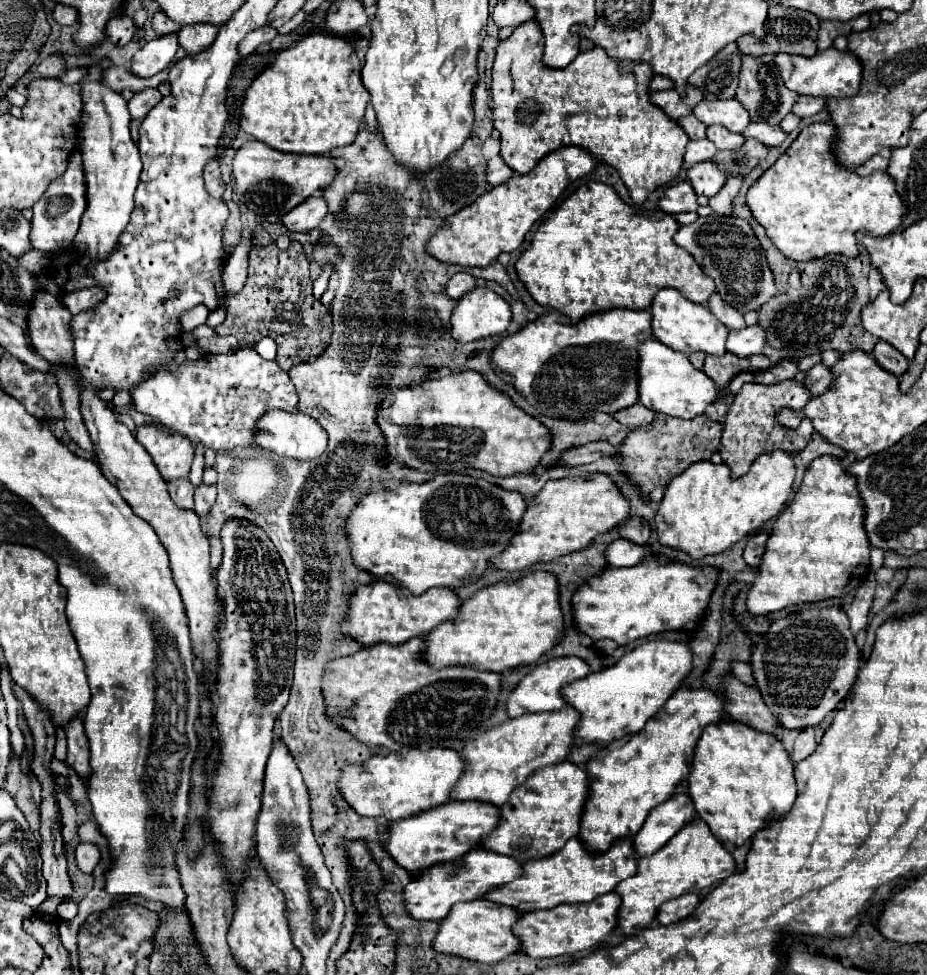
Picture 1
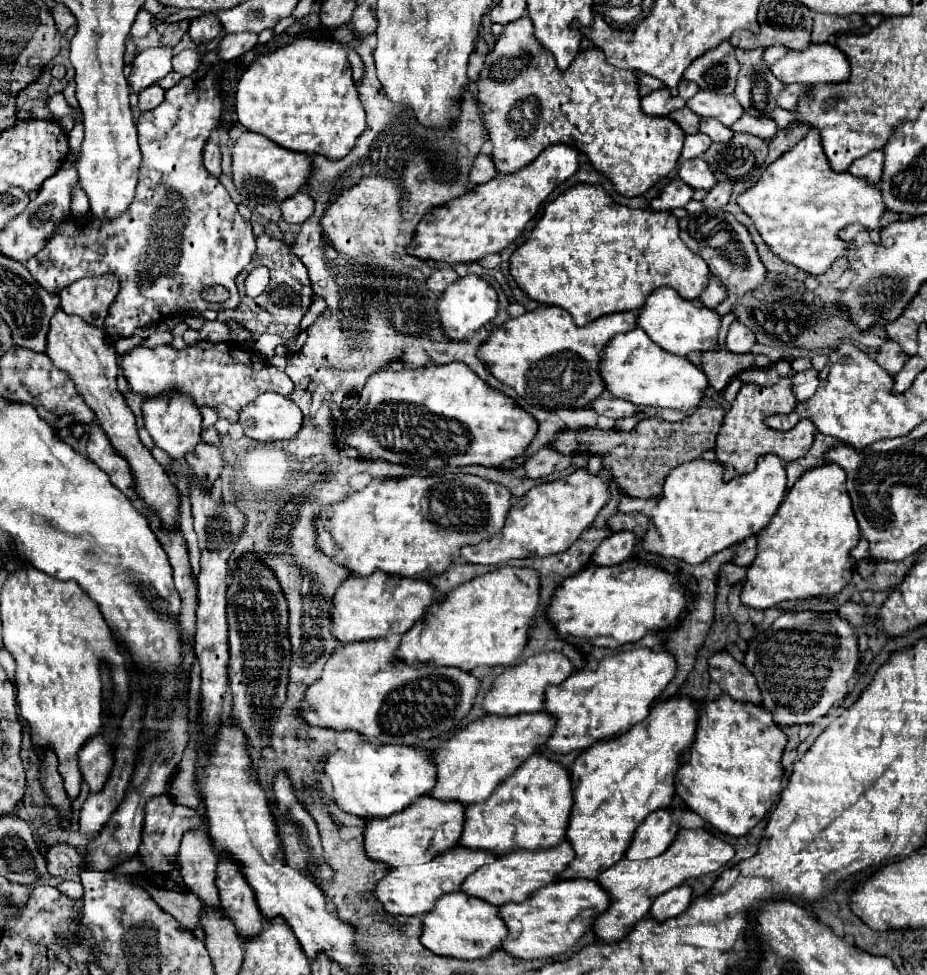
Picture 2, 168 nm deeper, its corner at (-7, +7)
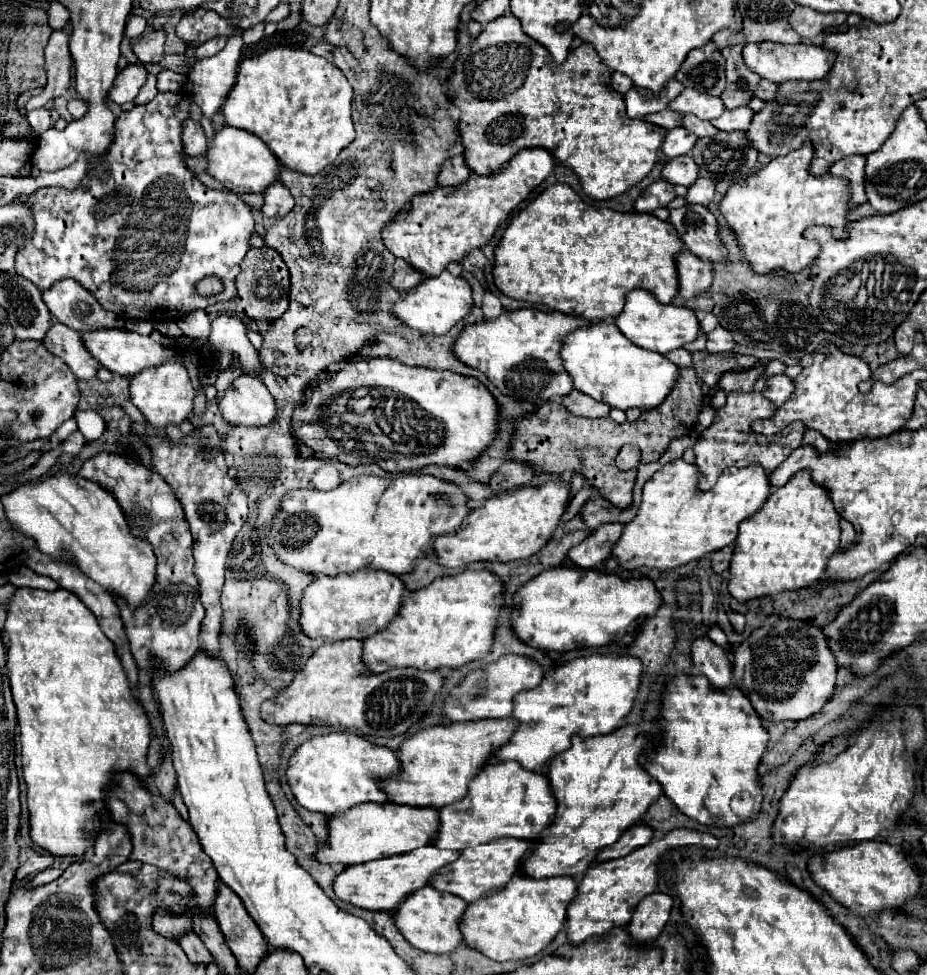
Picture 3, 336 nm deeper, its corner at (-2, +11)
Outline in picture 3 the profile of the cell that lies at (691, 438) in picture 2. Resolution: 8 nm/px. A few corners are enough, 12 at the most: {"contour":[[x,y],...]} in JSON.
{"contour":[[556,402],[514,420],[514,462],[580,472],[616,508],[632,502],[632,442],[656,462],[680,432],[572,416]]}

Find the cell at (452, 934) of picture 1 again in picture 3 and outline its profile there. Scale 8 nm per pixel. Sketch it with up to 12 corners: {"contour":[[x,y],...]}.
{"contour":[[432,886],[412,892],[392,918],[418,950],[462,944],[466,902]]}

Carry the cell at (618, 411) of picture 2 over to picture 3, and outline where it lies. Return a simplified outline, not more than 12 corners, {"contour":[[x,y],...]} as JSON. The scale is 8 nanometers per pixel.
{"contour":[[576,390],[562,398],[562,406],[574,416],[606,418],[606,404]]}

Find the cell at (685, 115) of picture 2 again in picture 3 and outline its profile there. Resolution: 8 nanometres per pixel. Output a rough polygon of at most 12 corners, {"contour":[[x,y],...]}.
{"contour":[[672,110],[644,116],[646,122],[660,128],[680,126],[682,116]]}

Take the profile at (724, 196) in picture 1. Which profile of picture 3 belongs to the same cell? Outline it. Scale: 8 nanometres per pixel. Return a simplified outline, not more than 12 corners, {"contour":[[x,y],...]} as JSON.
{"contour":[[698,178],[684,200],[706,206],[714,198],[714,182]]}

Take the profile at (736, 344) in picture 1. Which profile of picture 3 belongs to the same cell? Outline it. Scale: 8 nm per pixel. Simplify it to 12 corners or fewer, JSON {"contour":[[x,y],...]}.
{"contour":[[716,326],[706,336],[706,352],[732,352],[732,334]]}

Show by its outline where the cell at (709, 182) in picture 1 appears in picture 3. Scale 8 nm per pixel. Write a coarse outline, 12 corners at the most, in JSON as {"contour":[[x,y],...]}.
{"contour":[[692,156],[664,164],[662,178],[690,186],[698,178]]}

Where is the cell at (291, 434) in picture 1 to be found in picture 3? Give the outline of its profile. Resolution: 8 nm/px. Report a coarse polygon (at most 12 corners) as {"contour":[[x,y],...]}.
{"contour":[[256,376],[218,398],[224,420],[266,426],[276,402]]}

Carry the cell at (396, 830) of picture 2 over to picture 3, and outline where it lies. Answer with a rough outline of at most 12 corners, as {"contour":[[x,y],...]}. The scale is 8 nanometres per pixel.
{"contour":[[358,804],[314,852],[358,864],[428,846],[434,808]]}

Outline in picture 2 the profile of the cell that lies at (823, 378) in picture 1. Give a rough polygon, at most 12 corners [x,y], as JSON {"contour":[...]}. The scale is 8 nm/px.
{"contour":[[815,368],[797,372],[793,392],[799,402],[811,398],[819,388]]}

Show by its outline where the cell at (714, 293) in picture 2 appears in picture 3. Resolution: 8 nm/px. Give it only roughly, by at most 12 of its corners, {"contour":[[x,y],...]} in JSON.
{"contour":[[682,248],[676,254],[684,300],[712,286],[712,264]]}

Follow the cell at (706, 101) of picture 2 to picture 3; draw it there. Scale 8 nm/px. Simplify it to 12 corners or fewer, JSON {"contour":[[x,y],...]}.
{"contour":[[684,88],[668,104],[678,114],[718,118],[726,108],[716,96]]}

